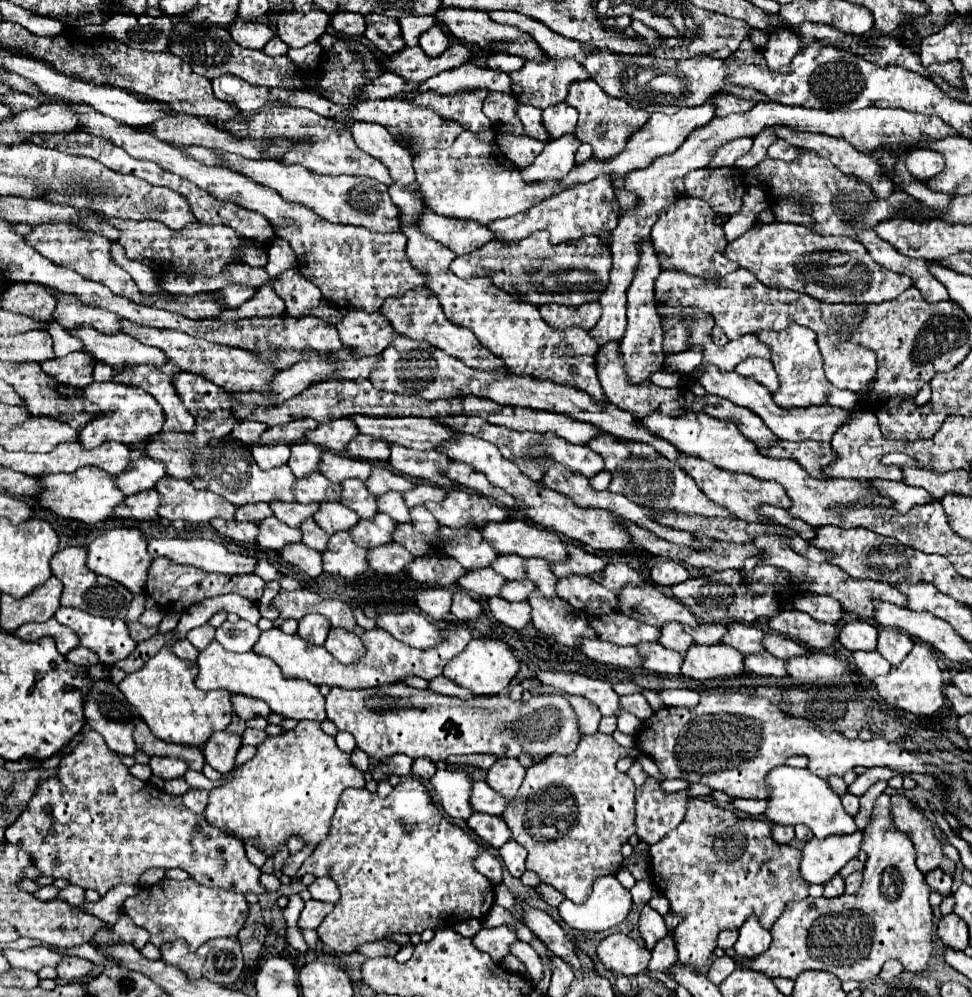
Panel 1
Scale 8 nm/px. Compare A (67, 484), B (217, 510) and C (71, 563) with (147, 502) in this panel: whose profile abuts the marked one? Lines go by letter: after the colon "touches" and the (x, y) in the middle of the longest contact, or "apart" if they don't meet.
A: touches (117, 506)
B: touches (159, 500)
C: apart

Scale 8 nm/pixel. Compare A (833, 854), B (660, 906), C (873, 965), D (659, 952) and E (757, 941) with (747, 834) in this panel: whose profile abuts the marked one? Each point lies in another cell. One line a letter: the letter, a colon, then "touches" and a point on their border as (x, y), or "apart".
A: touches (800, 871)
B: touches (666, 898)
C: touches (784, 909)
D: touches (674, 946)
E: touches (754, 918)

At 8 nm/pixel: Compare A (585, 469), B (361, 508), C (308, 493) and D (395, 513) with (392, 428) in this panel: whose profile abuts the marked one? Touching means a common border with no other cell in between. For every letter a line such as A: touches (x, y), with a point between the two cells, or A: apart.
A: touches (441, 424)
B: apart
C: apart
D: apart

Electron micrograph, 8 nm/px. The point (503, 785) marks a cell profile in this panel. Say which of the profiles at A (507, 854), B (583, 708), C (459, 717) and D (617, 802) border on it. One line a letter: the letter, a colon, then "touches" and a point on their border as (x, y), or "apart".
A: apart
B: apart
C: touches (507, 755)
D: touches (520, 785)

